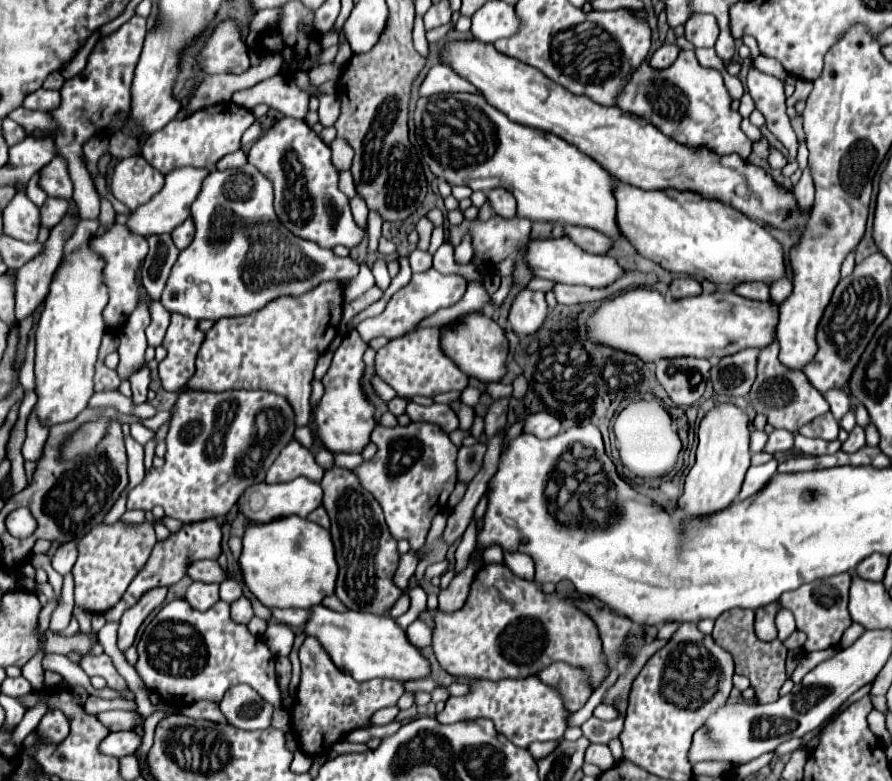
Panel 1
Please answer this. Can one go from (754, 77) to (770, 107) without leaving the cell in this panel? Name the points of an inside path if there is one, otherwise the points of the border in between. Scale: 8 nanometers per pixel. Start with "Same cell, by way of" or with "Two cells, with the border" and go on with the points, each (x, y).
Same cell, by way of (754, 88), (768, 99)

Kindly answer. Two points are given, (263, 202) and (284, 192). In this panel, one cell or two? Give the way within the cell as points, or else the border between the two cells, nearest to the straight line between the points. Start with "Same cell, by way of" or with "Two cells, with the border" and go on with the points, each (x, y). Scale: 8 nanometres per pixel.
Two cells, with the border (248, 162), (252, 168), (255, 168), (260, 174), (263, 174), (271, 181), (274, 187), (274, 210), (279, 221), (296, 238), (301, 238), (308, 242)

